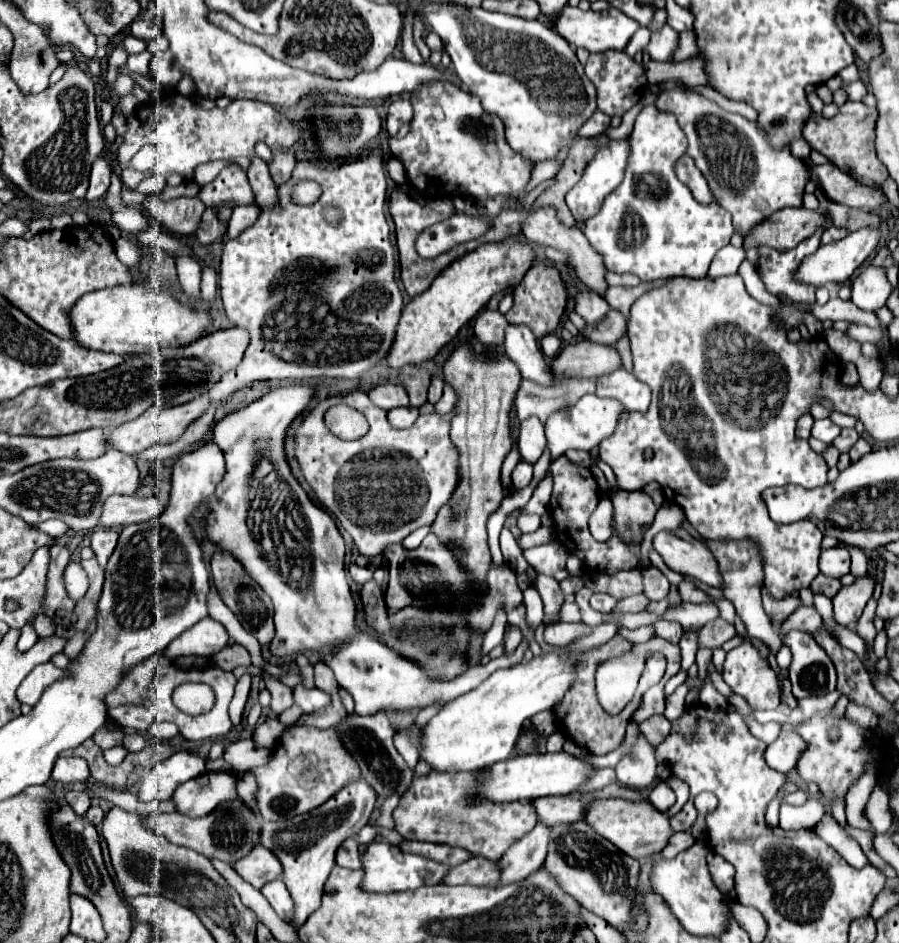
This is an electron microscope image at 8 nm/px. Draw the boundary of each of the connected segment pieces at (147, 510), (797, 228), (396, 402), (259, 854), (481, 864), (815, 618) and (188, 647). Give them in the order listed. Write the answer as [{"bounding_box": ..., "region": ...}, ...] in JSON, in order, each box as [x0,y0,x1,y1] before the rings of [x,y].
[{"bounding_box":[100,495,164,527],"region":[[[112,495],[102,507],[100,527],[126,527],[132,523],[144,523],[156,519],[164,511],[164,503],[152,497],[134,497],[134,495]]]},{"bounding_box":[744,207,824,251],"region":[[[804,207],[798,209],[780,209],[772,213],[764,223],[754,225],[744,237],[744,249],[752,249],[758,245],[766,245],[778,251],[794,249],[802,239],[810,237],[814,229],[824,225],[824,211],[808,211]]]},{"bounding_box":[370,383,410,411],"region":[[[384,383],[384,385],[378,385],[374,389],[370,389],[370,399],[374,405],[390,411],[394,407],[404,407],[404,405],[410,405],[408,393],[406,389],[402,389],[402,385],[394,385],[394,383]]]},{"bounding_box":[232,845,282,889],"region":[[[258,845],[254,853],[242,857],[242,861],[238,861],[238,865],[232,865],[232,869],[254,889],[262,889],[264,883],[280,877],[282,873],[282,865],[276,855],[264,849],[262,845]]]},{"bounding_box":[446,857,498,885],"region":[[[472,857],[466,863],[450,867],[446,885],[498,885],[498,867],[484,857]]]},{"bounding_box":[780,607,822,637],"region":[[[798,607],[780,627],[780,635],[784,637],[790,629],[798,629],[798,631],[806,631],[806,633],[814,633],[814,629],[822,627],[822,617],[816,611],[816,607]]]},{"bounding_box":[166,617,228,659],"region":[[[206,617],[180,633],[166,649],[170,649],[170,659],[180,655],[214,655],[228,643],[228,631],[222,623]]]}]

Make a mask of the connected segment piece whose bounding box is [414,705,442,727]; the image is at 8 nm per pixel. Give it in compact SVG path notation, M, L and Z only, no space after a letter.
M432 705L432 707L428 707L428 709L422 709L422 711L418 711L418 715L416 715L416 719L414 719L414 727L424 727L432 717L434 717L434 713L438 713L438 709L440 709L442 705Z

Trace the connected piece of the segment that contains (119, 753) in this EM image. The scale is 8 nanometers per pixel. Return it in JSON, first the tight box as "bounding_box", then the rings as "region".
{"bounding_box":[103,745,126,765],"region":[[[122,745],[120,747],[112,747],[112,749],[104,751],[103,755],[106,757],[106,763],[108,765],[118,765],[126,757],[126,749]]]}

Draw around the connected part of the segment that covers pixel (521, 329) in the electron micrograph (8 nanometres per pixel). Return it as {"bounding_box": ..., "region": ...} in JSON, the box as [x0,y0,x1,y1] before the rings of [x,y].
{"bounding_box":[504,325,550,385],"region":[[[508,325],[504,333],[504,349],[512,361],[520,367],[524,379],[532,379],[540,385],[550,385],[550,367],[538,347],[538,339],[526,325]]]}

